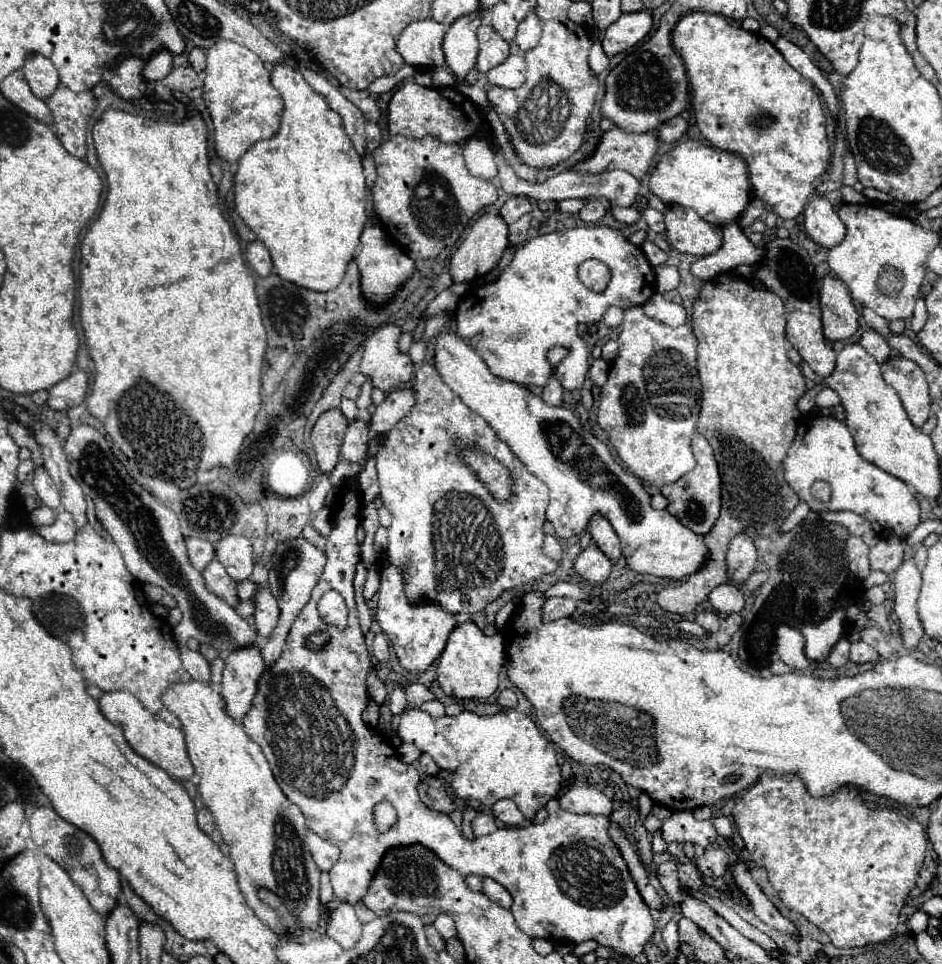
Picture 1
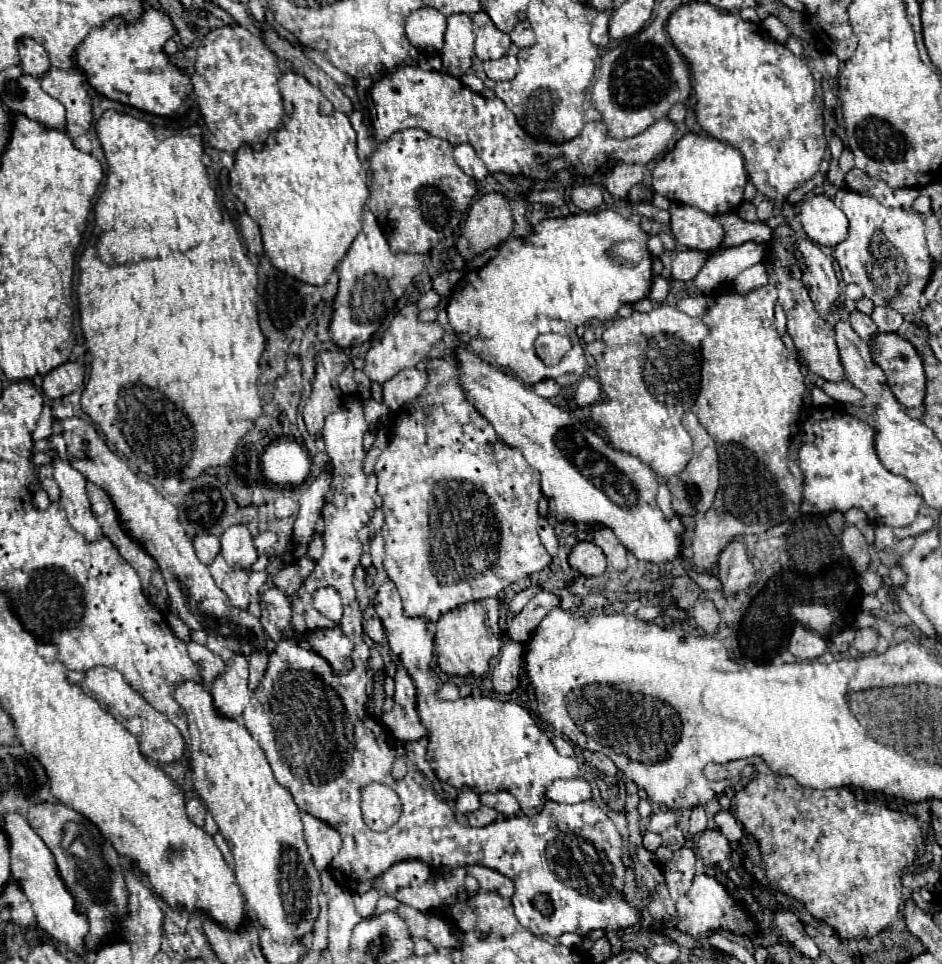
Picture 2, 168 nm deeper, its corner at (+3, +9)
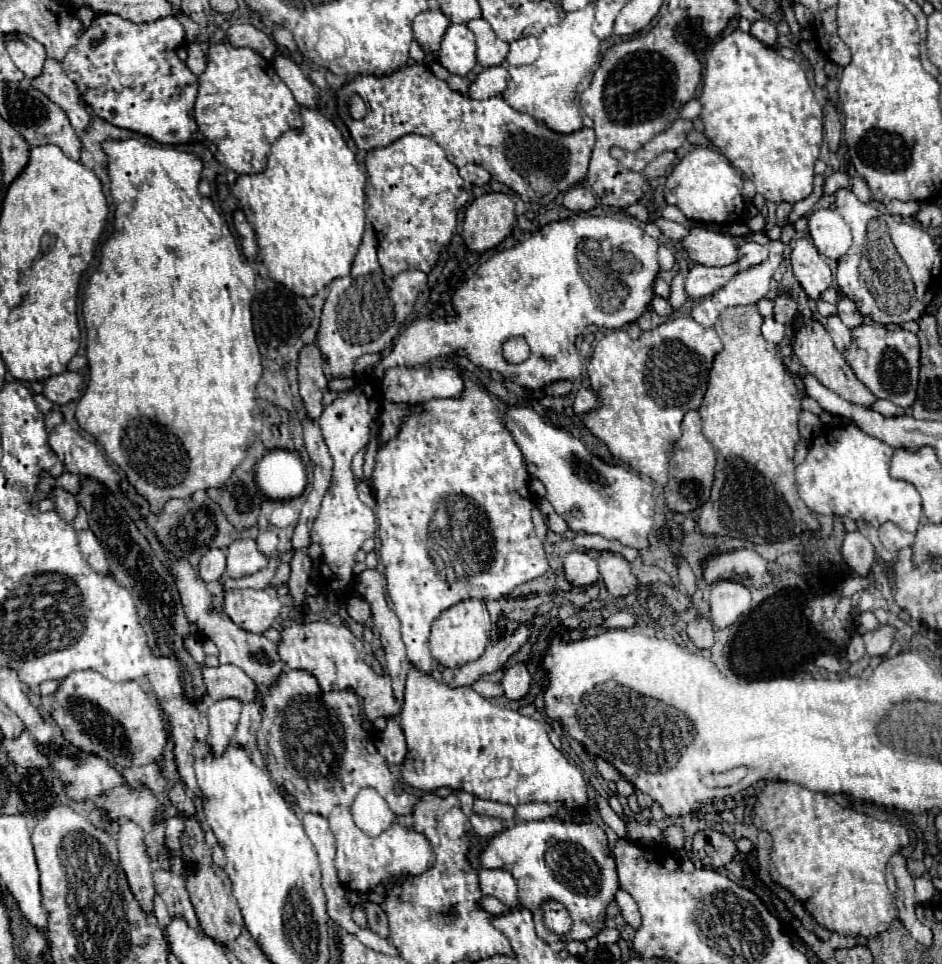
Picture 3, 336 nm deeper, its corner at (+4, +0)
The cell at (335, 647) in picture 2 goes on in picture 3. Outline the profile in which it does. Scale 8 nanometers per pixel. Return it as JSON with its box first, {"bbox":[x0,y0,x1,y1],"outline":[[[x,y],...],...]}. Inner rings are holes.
{"bbox":[278,621,400,721],"outline":[[[286,621],[278,653],[288,669],[300,669],[314,675],[322,691],[352,689],[362,699],[362,711],[370,721],[378,717],[396,717],[400,713],[400,701],[394,697],[390,675],[374,673],[374,669],[364,661],[362,641],[342,625],[332,625],[328,621]]]}

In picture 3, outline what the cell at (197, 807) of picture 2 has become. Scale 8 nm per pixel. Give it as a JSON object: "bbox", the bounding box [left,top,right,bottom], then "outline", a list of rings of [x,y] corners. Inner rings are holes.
{"bbox":[164,817,184,851],"outline":[[[172,817],[172,819],[166,819],[166,837],[164,837],[164,843],[168,843],[168,849],[172,851],[180,851],[180,835],[184,831],[184,823],[180,817]]]}

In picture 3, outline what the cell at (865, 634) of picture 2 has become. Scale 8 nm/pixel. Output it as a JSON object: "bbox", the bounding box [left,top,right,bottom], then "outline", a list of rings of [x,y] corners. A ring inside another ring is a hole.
{"bbox":[862,625,896,657],"outline":[[[880,625],[878,629],[864,633],[862,637],[864,637],[864,643],[866,643],[866,653],[870,657],[886,655],[888,649],[892,647],[894,639],[896,639],[896,629],[892,625]]]}

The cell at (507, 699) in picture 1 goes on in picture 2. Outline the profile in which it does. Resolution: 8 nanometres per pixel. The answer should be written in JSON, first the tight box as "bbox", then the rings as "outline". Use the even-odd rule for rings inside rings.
{"bbox":[491,640,523,694],"outline":[[[511,640],[501,648],[499,662],[491,668],[491,682],[495,692],[499,694],[509,694],[511,690],[517,688],[517,672],[521,668],[521,654],[523,654],[523,644]]]}

